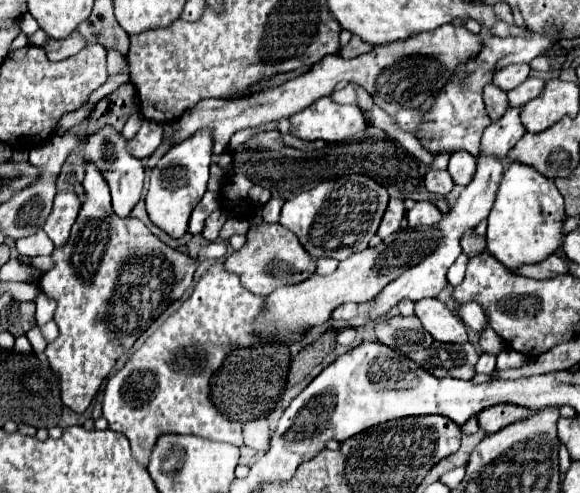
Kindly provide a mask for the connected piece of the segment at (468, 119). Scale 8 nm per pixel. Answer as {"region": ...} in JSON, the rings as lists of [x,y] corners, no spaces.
{"region":[[[547,31],[545,35],[531,33],[531,37],[493,37],[491,33],[483,35],[481,51],[477,57],[469,59],[467,63],[461,63],[451,79],[435,93],[435,101],[431,109],[425,115],[425,121],[419,127],[417,139],[421,145],[431,153],[431,155],[441,155],[441,153],[455,153],[455,151],[467,151],[477,157],[479,147],[481,147],[481,135],[485,127],[491,125],[491,119],[485,111],[483,103],[483,87],[493,83],[495,71],[515,65],[515,63],[529,63],[537,55],[541,55],[549,45],[555,43],[555,31]]]}

